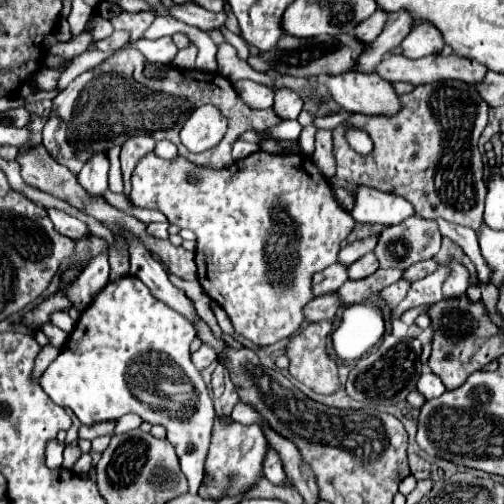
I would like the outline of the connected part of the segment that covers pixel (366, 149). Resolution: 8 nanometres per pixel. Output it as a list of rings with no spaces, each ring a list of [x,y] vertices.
[[[347,124],[345,138],[347,138],[349,146],[351,146],[357,154],[361,154],[361,156],[371,154],[371,150],[373,150],[373,142],[371,142],[371,138],[369,138],[363,130],[359,130],[359,128],[355,128],[355,126]]]

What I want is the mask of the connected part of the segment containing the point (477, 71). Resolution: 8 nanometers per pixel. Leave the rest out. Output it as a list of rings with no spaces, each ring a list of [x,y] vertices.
[[[391,54],[377,66],[377,72],[389,82],[409,82],[413,86],[437,80],[461,80],[471,86],[479,86],[483,74],[487,74],[487,68],[479,66],[471,58],[459,58],[457,54],[431,54],[419,60]]]

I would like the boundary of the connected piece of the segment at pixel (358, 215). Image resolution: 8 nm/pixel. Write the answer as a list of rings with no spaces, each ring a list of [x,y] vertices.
[[[357,186],[355,194],[357,194],[357,204],[355,210],[351,212],[355,222],[391,226],[415,214],[413,206],[405,198],[399,198],[395,194],[379,192],[367,186]]]

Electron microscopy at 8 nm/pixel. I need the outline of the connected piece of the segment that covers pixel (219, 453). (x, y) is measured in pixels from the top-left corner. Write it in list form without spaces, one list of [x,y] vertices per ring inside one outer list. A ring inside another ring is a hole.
[[[225,416],[215,418],[211,446],[207,452],[205,474],[203,478],[211,478],[211,482],[201,482],[199,496],[205,500],[223,500],[223,498],[241,498],[263,478],[263,460],[267,454],[267,440],[257,424],[241,424]]]

